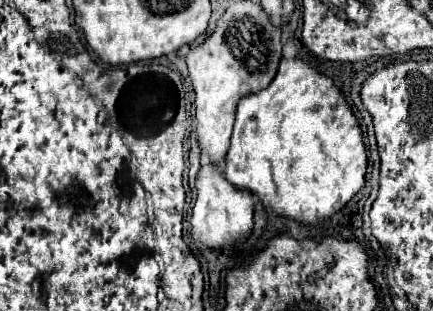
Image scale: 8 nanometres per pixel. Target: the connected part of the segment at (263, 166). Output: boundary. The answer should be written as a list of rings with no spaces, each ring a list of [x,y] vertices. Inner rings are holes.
[[[282,59],[274,81],[264,91],[248,95],[238,103],[224,173],[234,187],[252,191],[266,209],[294,217],[300,223],[330,217],[364,187],[366,167],[368,157],[356,115],[334,81],[320,75],[312,65],[300,59]]]

